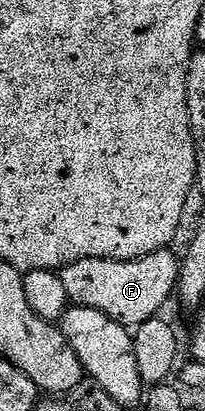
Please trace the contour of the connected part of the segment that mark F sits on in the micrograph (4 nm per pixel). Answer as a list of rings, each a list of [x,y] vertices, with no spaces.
[[[171,250],[154,252],[139,260],[81,258],[64,264],[59,277],[65,282],[65,294],[69,294],[74,307],[101,310],[101,314],[119,324],[138,326],[156,319],[167,299],[176,295],[180,263],[180,257],[174,256]]]

